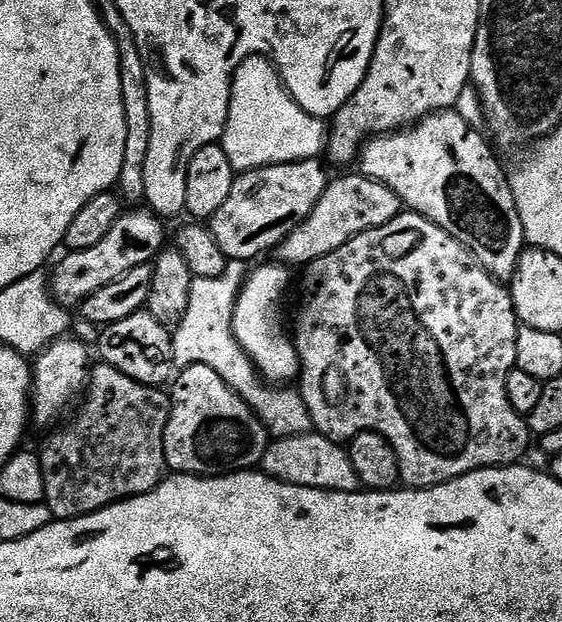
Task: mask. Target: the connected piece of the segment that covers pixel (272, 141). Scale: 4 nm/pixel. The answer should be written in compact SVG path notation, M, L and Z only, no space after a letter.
M251 55L235 71L231 79L231 104L221 145L236 173L278 163L319 159L327 146L327 132L324 120L314 119L305 113L299 100L287 92L270 59Z

